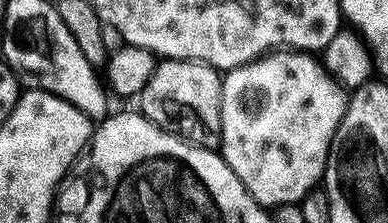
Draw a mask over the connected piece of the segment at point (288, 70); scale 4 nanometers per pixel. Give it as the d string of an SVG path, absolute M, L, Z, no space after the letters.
M280 49L253 63L233 67L222 75L220 154L261 207L301 204L302 198L323 182L332 137L344 117L347 102L347 92L310 53Z

